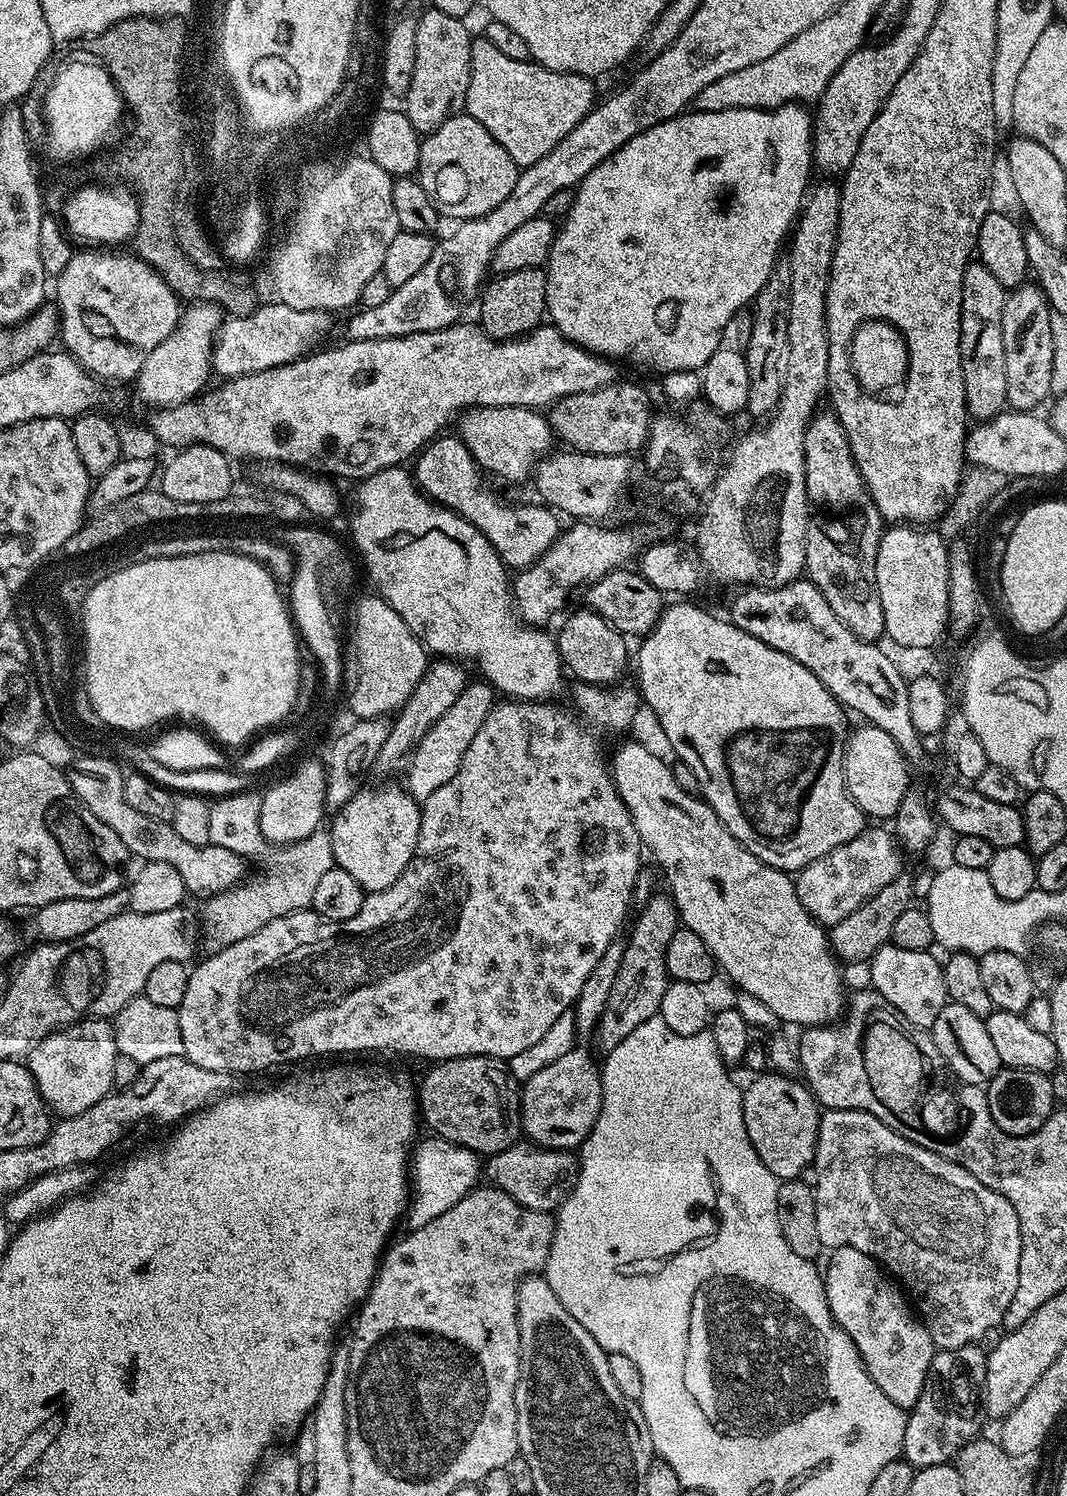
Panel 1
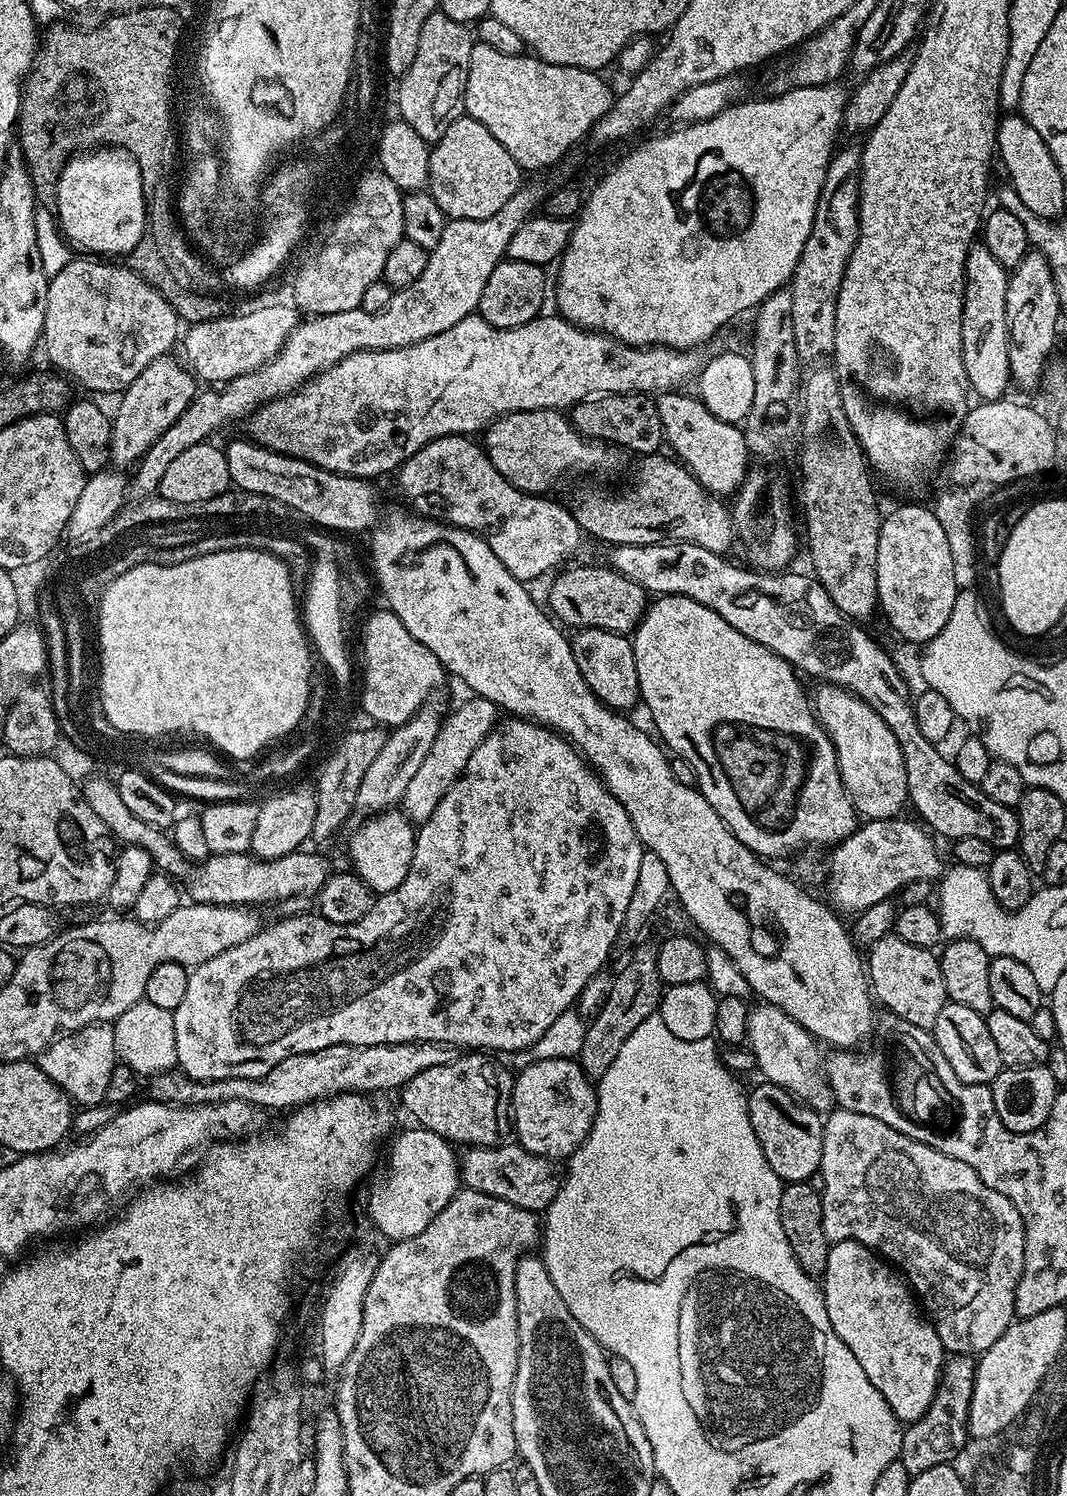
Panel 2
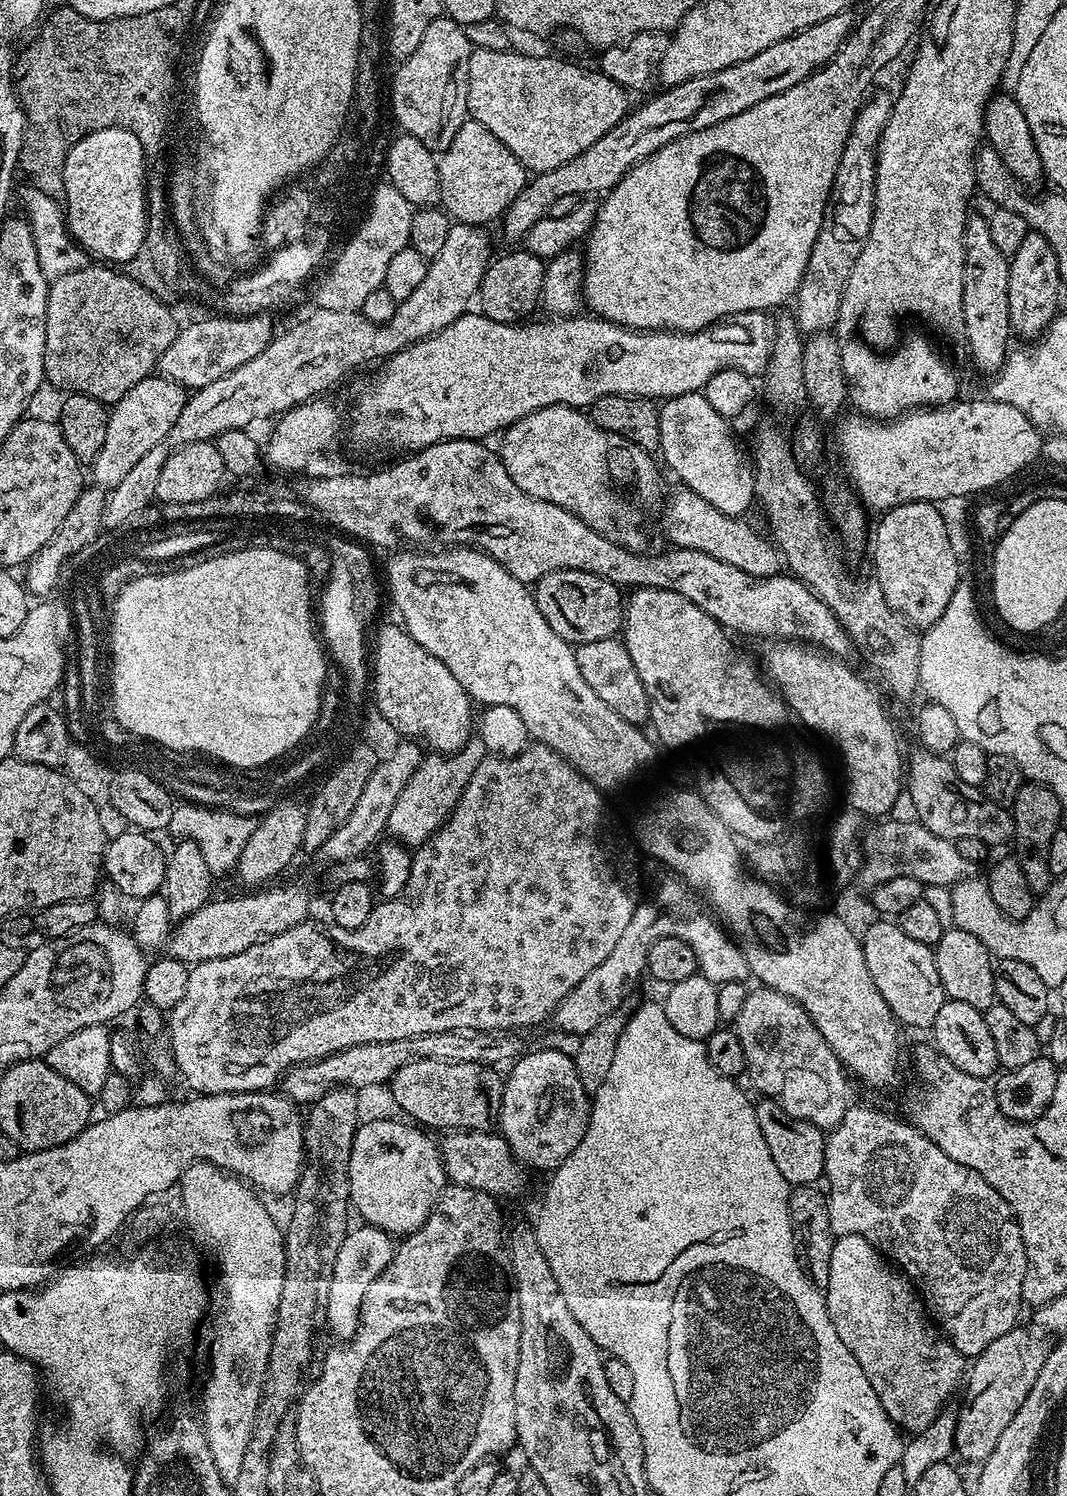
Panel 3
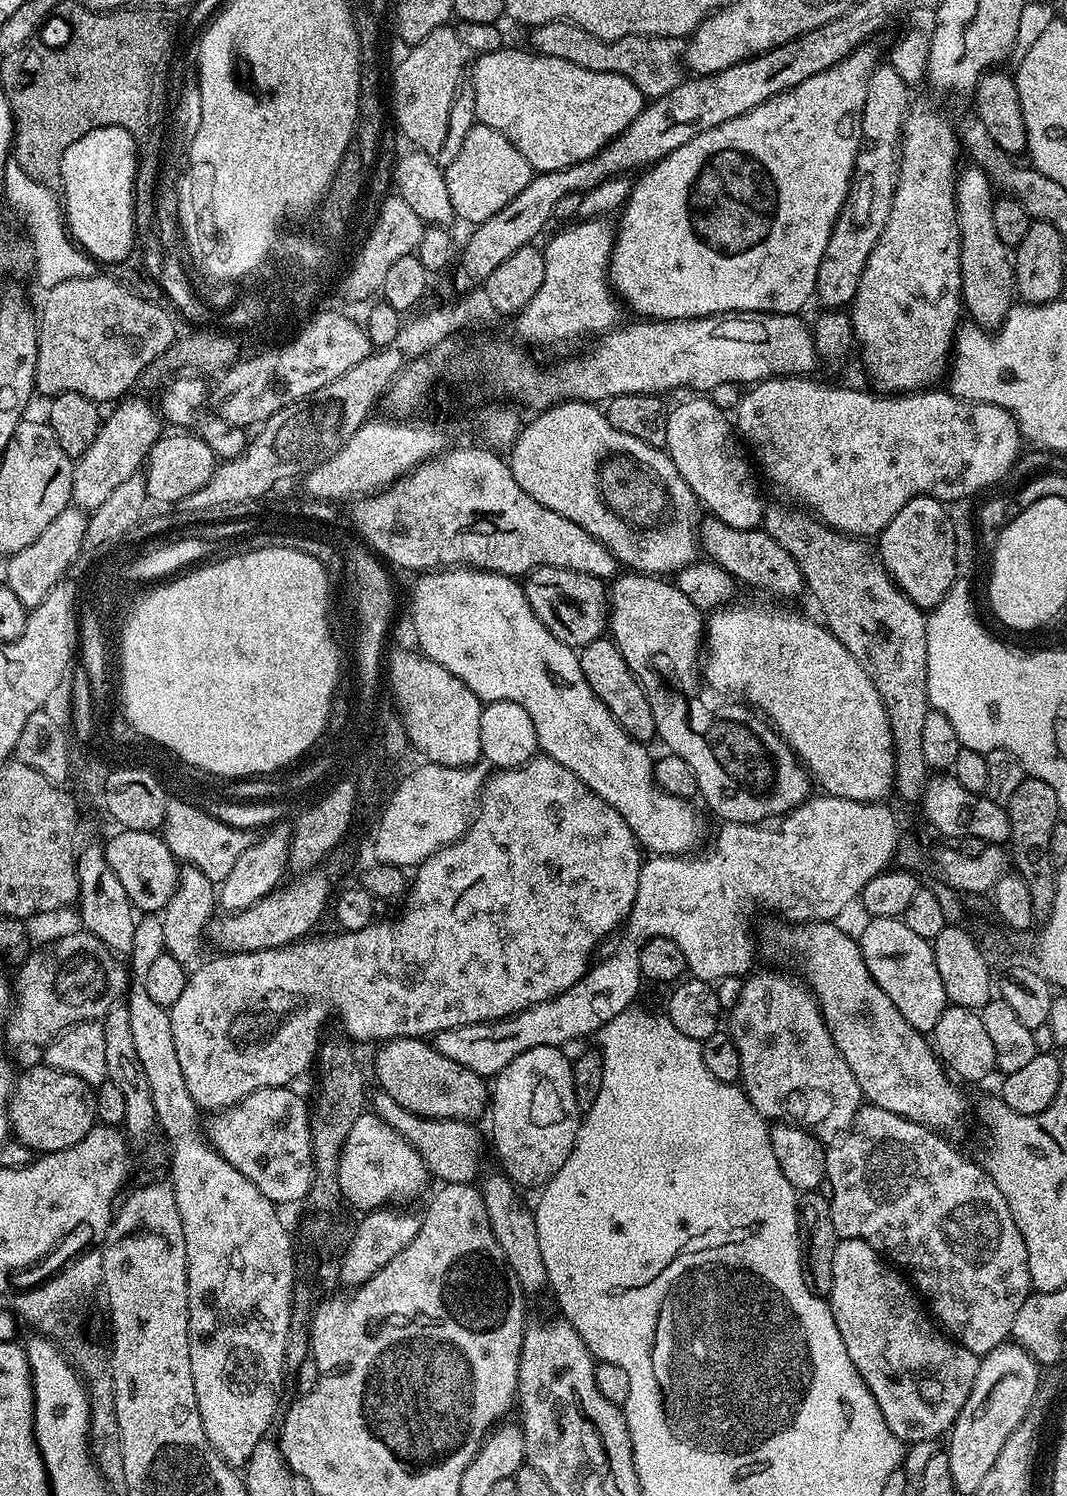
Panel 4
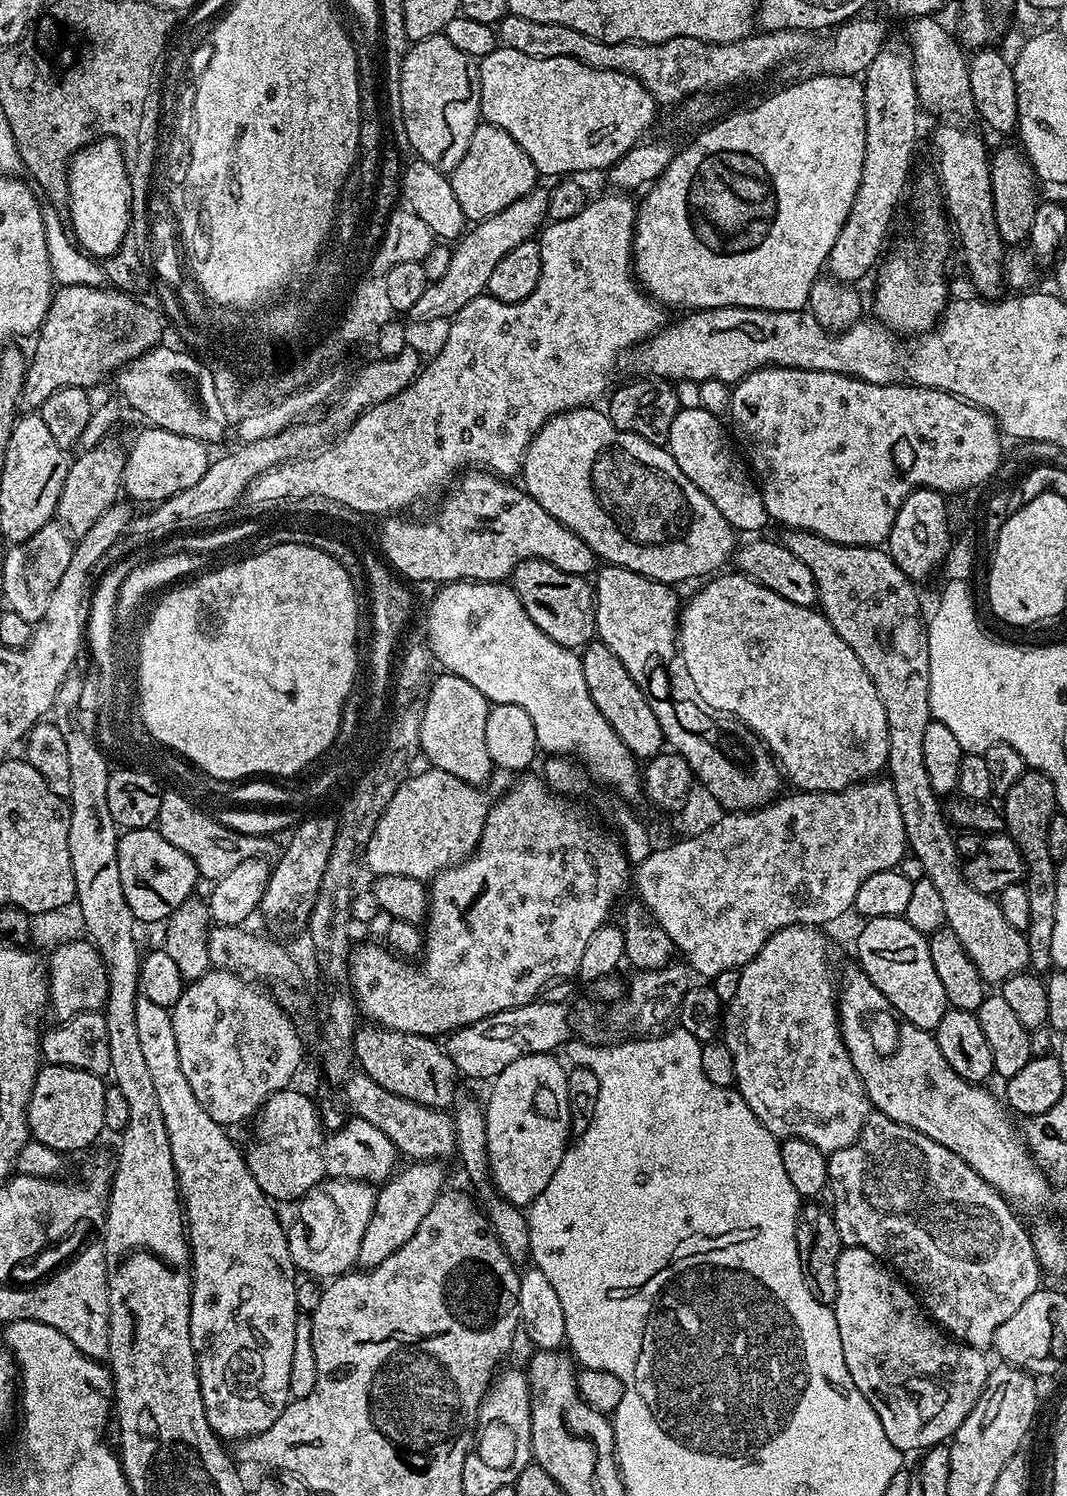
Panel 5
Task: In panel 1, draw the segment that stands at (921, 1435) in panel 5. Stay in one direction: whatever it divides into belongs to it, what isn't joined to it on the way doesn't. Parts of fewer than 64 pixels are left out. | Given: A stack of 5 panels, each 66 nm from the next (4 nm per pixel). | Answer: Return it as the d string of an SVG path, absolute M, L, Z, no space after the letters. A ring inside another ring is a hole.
M833 1248L828 1260L828 1269L823 1269L824 1289L826 1290L826 1302L830 1306L830 1314L838 1322L838 1326L854 1342L870 1378L894 1402L898 1407L911 1410L918 1402L918 1398L924 1389L924 1383L928 1381L928 1371L932 1355L938 1351L932 1343L930 1334L926 1330L924 1321L914 1311L909 1297L902 1291L901 1285L870 1254L862 1254L862 1250L853 1248Z

